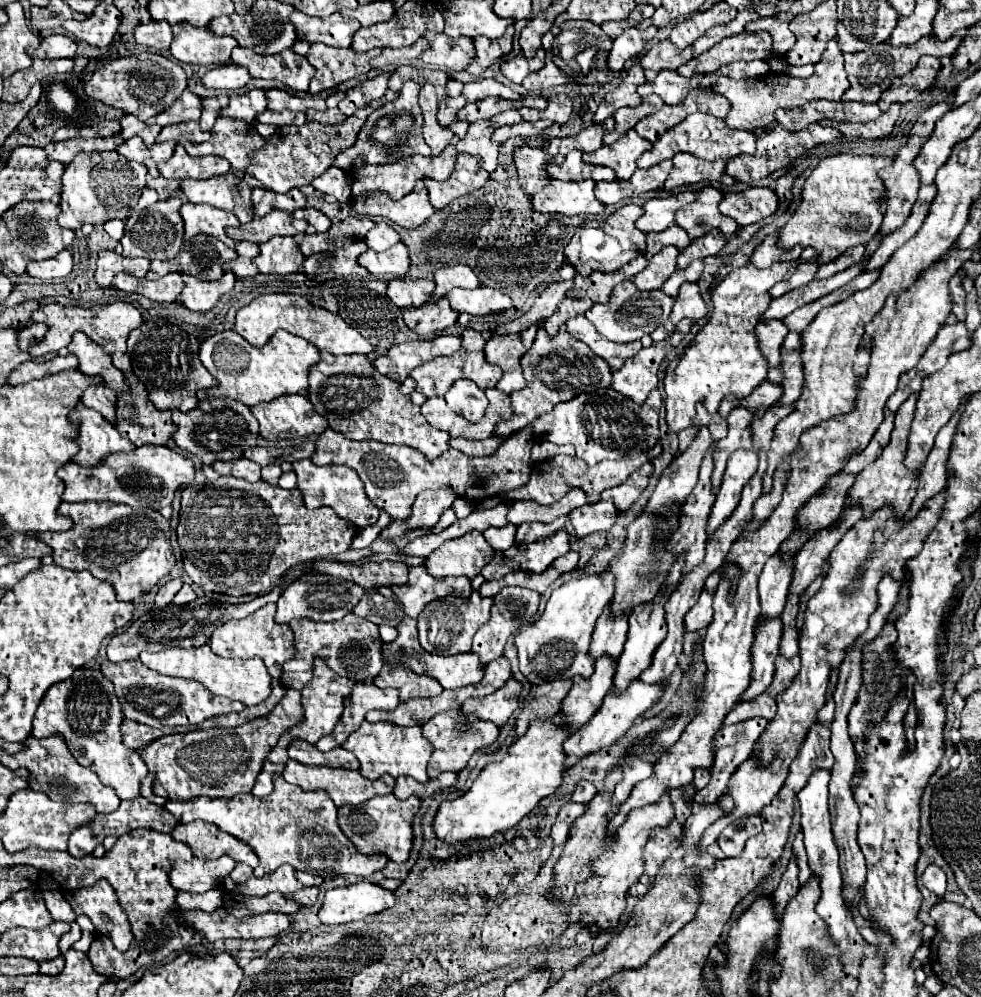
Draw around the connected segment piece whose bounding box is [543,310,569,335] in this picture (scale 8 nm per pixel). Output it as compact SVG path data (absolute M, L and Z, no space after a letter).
M556 310L556 312L544 322L543 327L549 335L556 335L560 330L560 326L566 323L568 318L568 314L565 315Z

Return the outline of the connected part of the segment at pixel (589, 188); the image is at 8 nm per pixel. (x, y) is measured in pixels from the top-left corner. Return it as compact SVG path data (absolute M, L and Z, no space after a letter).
M552 179L542 193L532 197L532 209L560 215L600 215L606 205L594 195L594 181L558 181Z

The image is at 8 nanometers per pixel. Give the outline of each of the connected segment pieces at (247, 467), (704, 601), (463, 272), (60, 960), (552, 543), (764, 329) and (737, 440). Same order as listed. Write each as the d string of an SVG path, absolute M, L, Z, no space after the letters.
M240 457L234 461L216 461L212 465L214 471L218 471L221 476L240 477L250 483L255 483L260 479L260 465L258 463L250 463L245 457Z
M716 571L706 579L706 585L704 585L704 591L702 591L698 603L684 617L686 631L702 631L702 629L706 629L706 625L710 625L710 621L712 621L712 597L716 593L718 581L720 581L720 573L716 573Z
M452 265L452 267L444 267L438 269L434 273L434 281L436 281L436 289L432 293L434 299L444 297L450 289L454 287L464 287L464 289L474 289L480 285L476 273L468 267L468 265Z
M62 955L48 959L48 961L40 961L40 973L44 973L44 975L56 975L62 969L64 969L64 957Z
M558 531L556 535L542 539L542 541L534 541L530 545L522 547L522 569L528 569L532 573L542 573L548 569L548 565L564 555L570 545L570 535L566 531Z
M782 321L758 323L756 331L754 331L756 341L758 341L758 349L768 361L766 381L770 381L770 383L782 381L782 371L778 369L778 349L780 349L786 333L788 333L788 329L786 329L786 325L782 325Z
M736 407L726 417L726 421L728 421L728 435L716 443L714 455L718 451L734 453L740 447L750 449L750 431L748 431L748 427L750 427L750 421L752 421L752 413L744 407Z

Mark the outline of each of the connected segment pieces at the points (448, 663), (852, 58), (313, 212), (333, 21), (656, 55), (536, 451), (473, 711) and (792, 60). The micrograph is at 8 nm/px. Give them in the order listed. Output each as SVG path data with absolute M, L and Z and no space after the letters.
M404 617L404 621L396 627L398 629L398 637L392 643L382 643L382 663L390 665L390 667L410 667L414 673L418 675L428 675L438 679L438 683L444 689L458 689L458 687L466 687L472 683L478 683L482 679L484 667L480 667L480 661L474 653L460 653L454 657L440 657L440 655L432 655L426 653L422 649L422 645L418 643L418 631L416 631L416 619Z
M934 35L922 37L922 41L914 43L914 45L900 45L900 47L892 47L890 43L882 43L876 45L874 49L862 51L862 53L844 53L844 67L848 73L848 81L850 81L850 89L842 95L844 101L856 101L856 103L878 103L882 91L886 91L894 79L904 77L910 69L914 69L914 65L918 63L920 55L934 55L938 59L942 57L950 57L956 47L960 43L960 37L952 37L948 41L940 41Z
M312 207L300 209L298 215L300 215L302 219L306 219L316 233L326 233L326 231L330 229L330 225L332 225L332 221L330 221L324 213L320 213L318 209L312 209Z
M296 9L290 19L298 29L298 39L306 39L308 43L326 43L332 47L350 47L352 35L362 27L358 21L346 19L340 13L318 19Z
M666 39L660 41L658 45L654 45L646 55L640 57L640 65L644 67L646 79L654 81L656 73L662 69L678 69L682 63L686 63L688 59L692 59L692 47L688 45L686 49L676 49L676 45Z
M540 441L532 447L532 459L550 459L556 455L570 455L574 457L574 447L572 445L554 445L548 441Z
M508 679L500 689L496 689L490 695L464 701L462 711L466 715L476 715L482 721L492 721L498 727L502 727L518 707L520 689L522 683L518 683L516 679Z
M824 1L814 11L796 15L789 23L789 29L796 37L792 51L786 55L790 65L816 64L820 61L826 43L830 41L828 27L834 29L836 37L836 1Z

